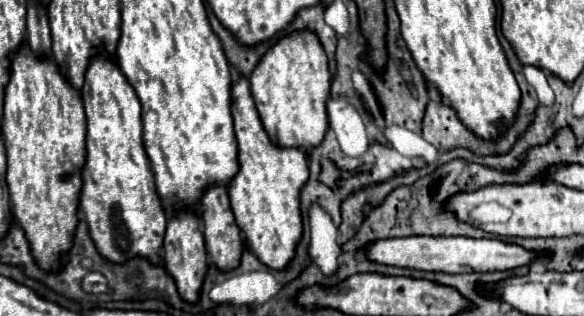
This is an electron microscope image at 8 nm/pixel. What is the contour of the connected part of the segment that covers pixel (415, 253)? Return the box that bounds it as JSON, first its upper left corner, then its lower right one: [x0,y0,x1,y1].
[365,236,533,272]

